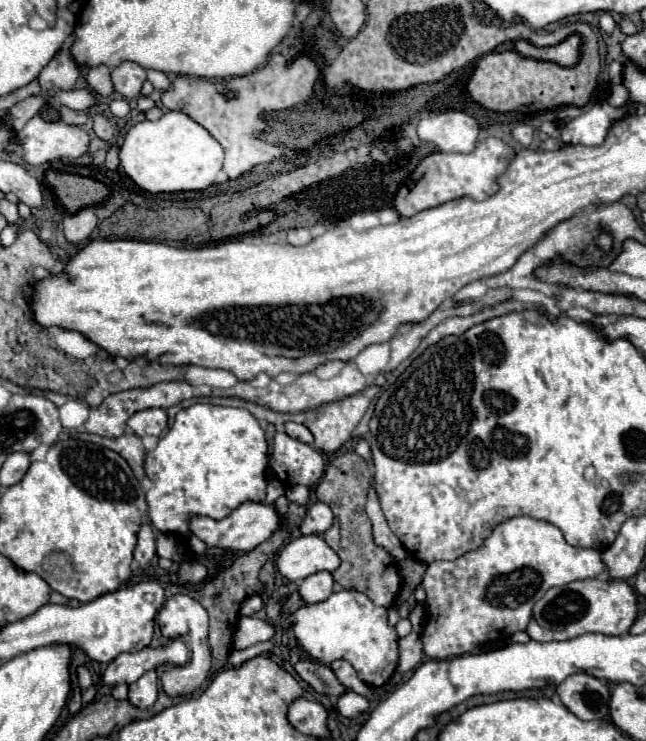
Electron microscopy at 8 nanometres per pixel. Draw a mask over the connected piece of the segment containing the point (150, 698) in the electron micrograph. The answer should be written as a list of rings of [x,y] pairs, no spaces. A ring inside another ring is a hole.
[[[146,671],[138,681],[128,687],[128,701],[138,709],[150,709],[158,695],[156,671]]]

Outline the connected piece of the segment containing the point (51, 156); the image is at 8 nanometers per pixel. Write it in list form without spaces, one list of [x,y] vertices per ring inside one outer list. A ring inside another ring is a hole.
[[[32,117],[18,133],[16,133],[16,141],[18,141],[18,151],[20,157],[28,163],[28,165],[42,165],[46,161],[54,161],[54,159],[76,159],[80,155],[84,155],[88,151],[88,133],[82,131],[76,125],[64,125],[60,121],[50,123],[44,121],[42,117]]]

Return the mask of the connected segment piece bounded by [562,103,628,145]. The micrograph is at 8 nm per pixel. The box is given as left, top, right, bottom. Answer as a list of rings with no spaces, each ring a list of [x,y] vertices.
[[[590,105],[580,117],[566,123],[562,129],[564,143],[580,143],[580,145],[600,145],[608,133],[608,129],[622,119],[628,109],[614,109],[612,105]]]

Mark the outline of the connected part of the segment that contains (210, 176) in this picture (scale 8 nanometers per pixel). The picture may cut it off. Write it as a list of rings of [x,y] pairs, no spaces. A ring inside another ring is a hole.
[[[168,111],[168,113],[164,113],[158,121],[142,121],[142,123],[136,123],[134,127],[130,127],[130,131],[126,133],[126,137],[124,137],[124,143],[122,143],[122,147],[120,147],[120,167],[126,171],[126,175],[140,187],[140,189],[144,189],[144,191],[150,191],[150,193],[172,193],[172,191],[198,191],[198,189],[206,189],[206,187],[210,187],[213,184],[225,183],[230,179],[230,177],[225,176],[225,181],[216,181],[216,175],[220,173],[220,169],[222,169],[222,159],[224,159],[224,151],[222,151],[222,147],[220,147],[220,143],[216,143],[216,139],[212,139],[212,135],[204,129],[204,127],[200,127],[196,121],[192,121],[188,115],[184,115],[184,113],[176,113],[176,111]]]

